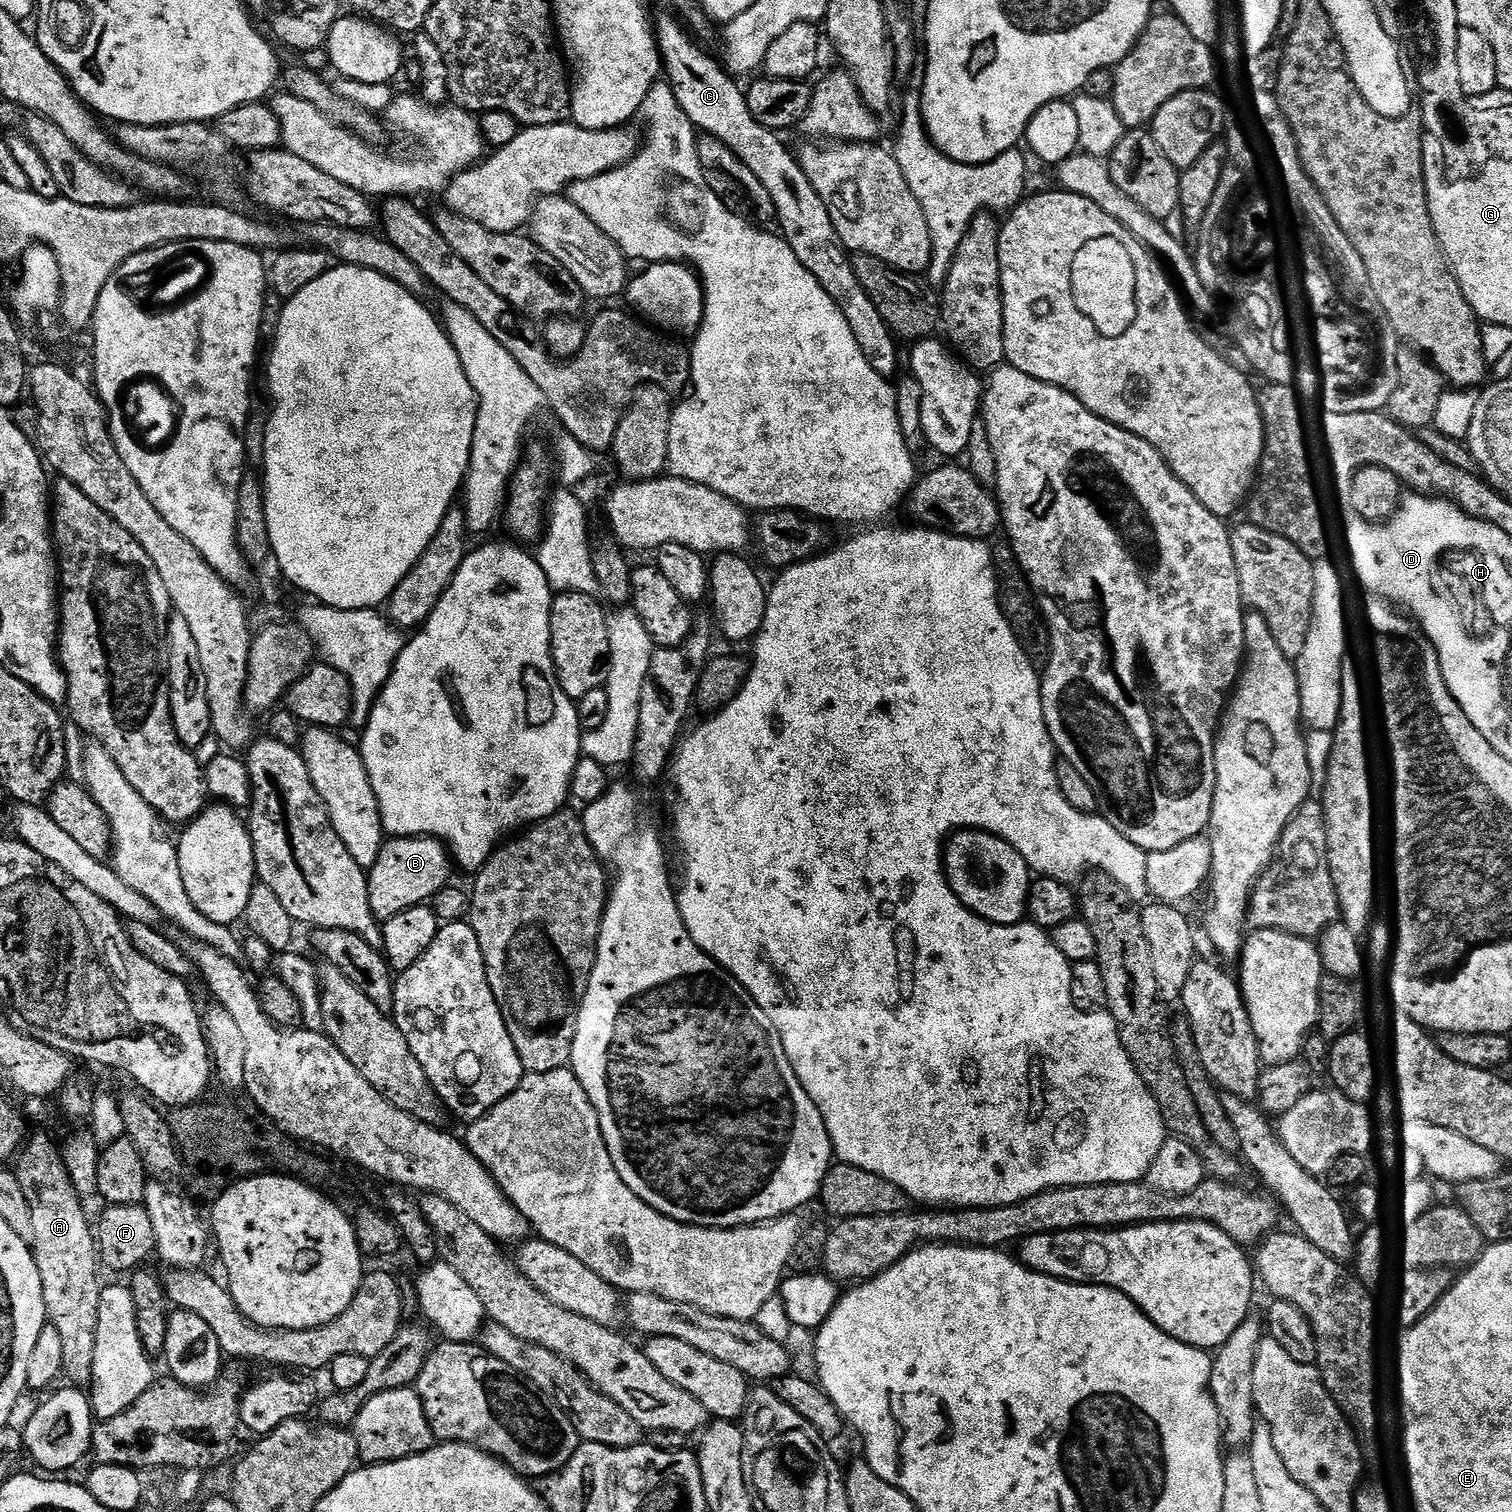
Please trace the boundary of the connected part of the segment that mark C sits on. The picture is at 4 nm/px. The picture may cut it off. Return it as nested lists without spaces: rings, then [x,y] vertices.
[[[667,15],[655,17],[656,48],[660,51],[663,75],[674,90],[674,98],[678,98],[678,106],[682,106],[686,118],[690,118],[693,126],[703,135],[718,138],[718,142],[725,144],[743,164],[750,166],[750,170],[754,170],[754,178],[758,178],[758,182],[762,182],[762,186],[766,186],[766,194],[770,194],[770,202],[774,202],[776,207],[775,223],[780,224],[779,235],[784,237],[790,250],[794,250],[794,254],[798,254],[798,262],[802,262],[802,266],[806,266],[806,270],[810,270],[810,274],[814,274],[814,278],[818,278],[822,290],[826,290],[826,294],[830,294],[830,298],[834,298],[838,310],[842,310],[842,314],[846,314],[846,322],[850,322],[850,331],[854,334],[854,342],[858,342],[862,354],[866,354],[866,362],[870,362],[870,366],[874,366],[874,370],[880,376],[892,378],[894,375],[893,377],[895,377],[901,371],[901,369],[899,370],[900,352],[896,349],[897,337],[893,336],[892,331],[886,326],[882,314],[878,314],[878,306],[874,306],[874,302],[870,302],[866,290],[862,290],[852,269],[849,253],[840,243],[838,234],[834,230],[834,222],[830,222],[830,210],[826,210],[826,202],[822,202],[818,190],[814,190],[814,186],[810,186],[810,178],[806,178],[806,174],[800,168],[799,159],[776,137],[779,135],[773,129],[762,126],[762,122],[758,122],[758,118],[754,118],[754,114],[750,114],[745,89],[736,85],[739,84],[737,77],[729,74],[717,57],[715,60],[710,53],[703,52],[695,44],[697,41],[690,35],[689,29],[675,15]]]

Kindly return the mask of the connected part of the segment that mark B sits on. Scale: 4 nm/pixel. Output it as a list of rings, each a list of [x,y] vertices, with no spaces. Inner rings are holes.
[[[398,836],[385,839],[374,866],[367,869],[370,906],[383,922],[419,904],[428,904],[438,890],[449,887],[448,871],[454,868],[444,841],[434,836]]]

